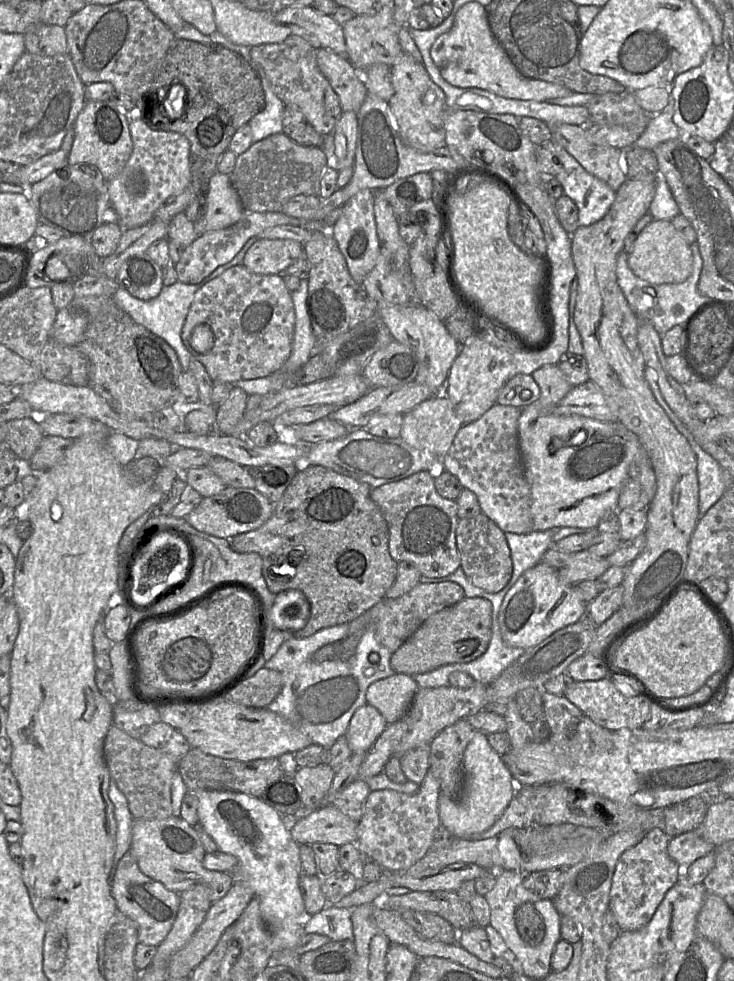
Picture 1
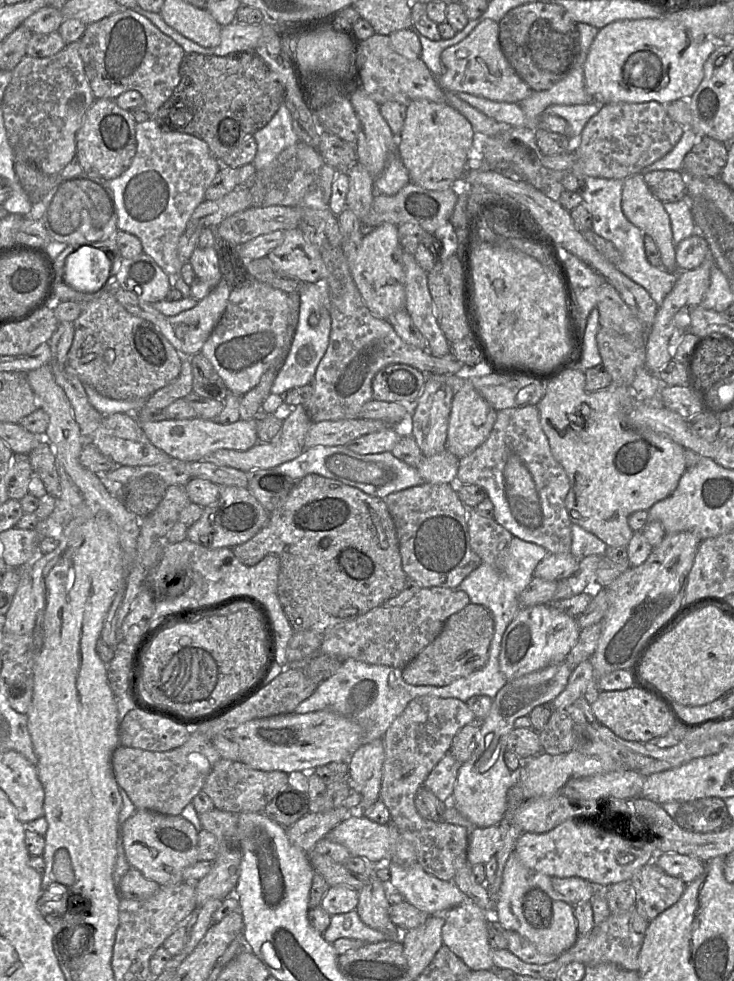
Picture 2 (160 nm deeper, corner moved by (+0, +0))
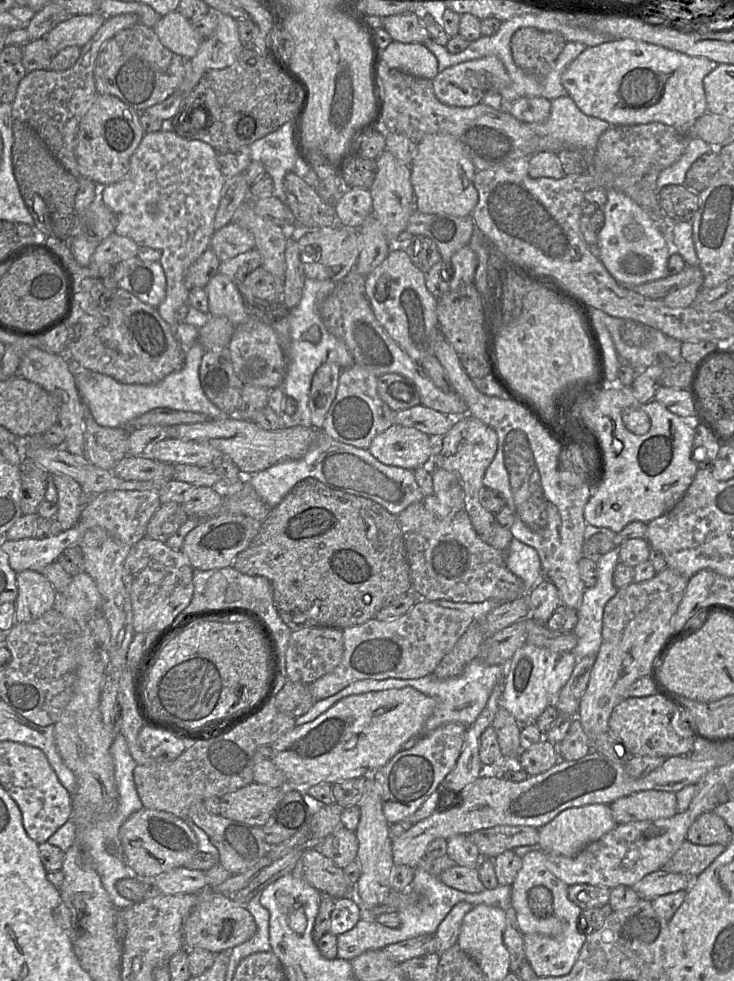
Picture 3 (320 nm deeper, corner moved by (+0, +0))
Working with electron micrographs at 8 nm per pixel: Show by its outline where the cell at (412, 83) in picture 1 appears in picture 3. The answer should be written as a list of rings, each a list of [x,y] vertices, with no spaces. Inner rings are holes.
[[[449,134],[424,136],[416,146],[410,167],[416,210],[459,217],[472,214],[479,197],[474,184],[477,170],[456,138]]]

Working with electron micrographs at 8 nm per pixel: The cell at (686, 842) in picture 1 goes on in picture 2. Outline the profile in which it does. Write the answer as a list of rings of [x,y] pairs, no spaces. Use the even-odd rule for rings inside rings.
[[[659,852],[654,862],[665,873],[685,884],[695,880],[704,870],[705,862],[676,852]]]

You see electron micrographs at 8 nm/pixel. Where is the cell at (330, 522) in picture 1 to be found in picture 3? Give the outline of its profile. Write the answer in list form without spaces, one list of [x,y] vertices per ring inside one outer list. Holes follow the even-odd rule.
[[[306,478],[300,481],[276,507],[271,509],[268,517],[259,524],[259,529],[254,539],[245,550],[234,558],[232,566],[243,574],[263,576],[270,581],[273,587],[275,607],[281,619],[291,631],[307,627],[347,629],[361,625],[374,618],[380,610],[412,591],[410,568],[397,516],[392,515],[373,500],[331,489],[315,478]]]

